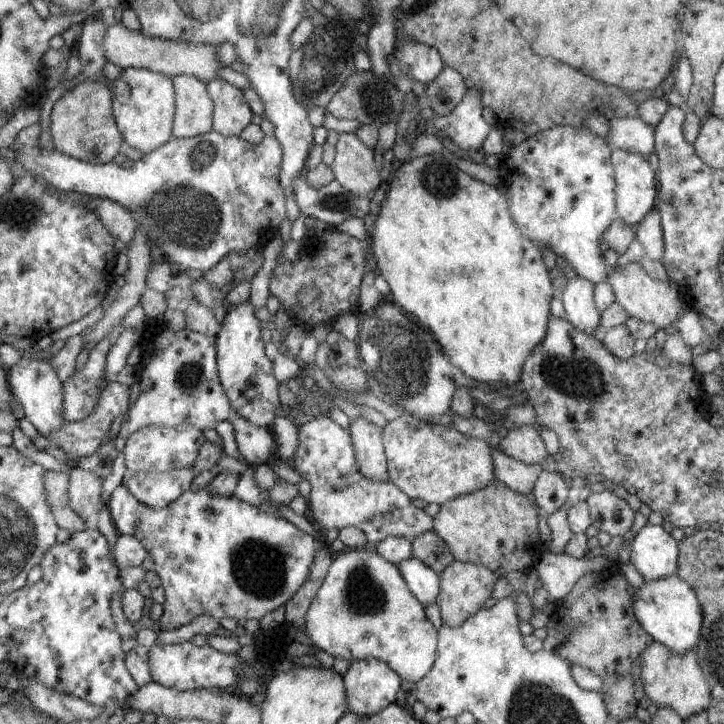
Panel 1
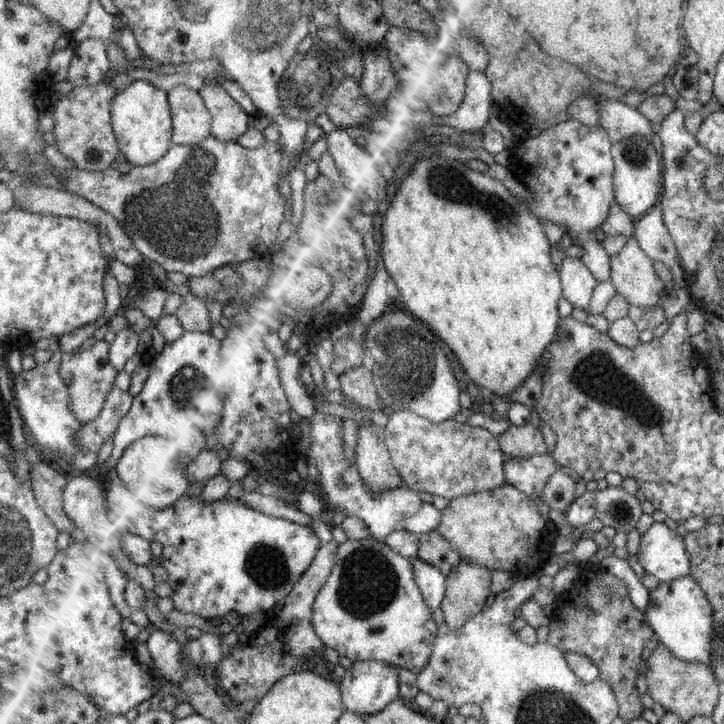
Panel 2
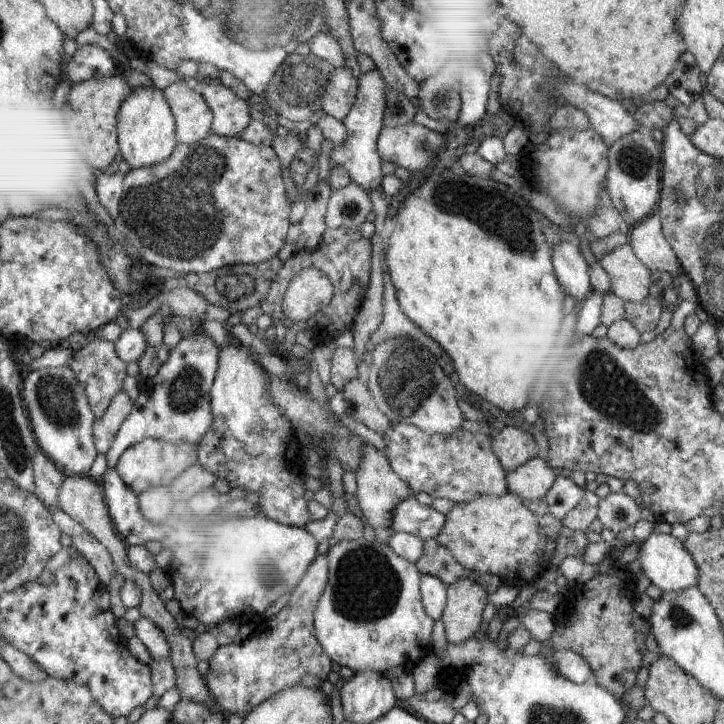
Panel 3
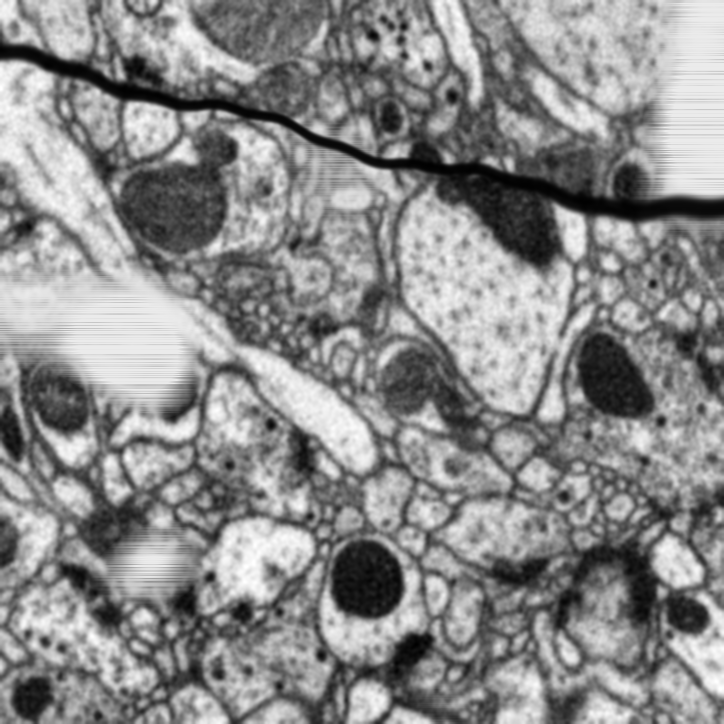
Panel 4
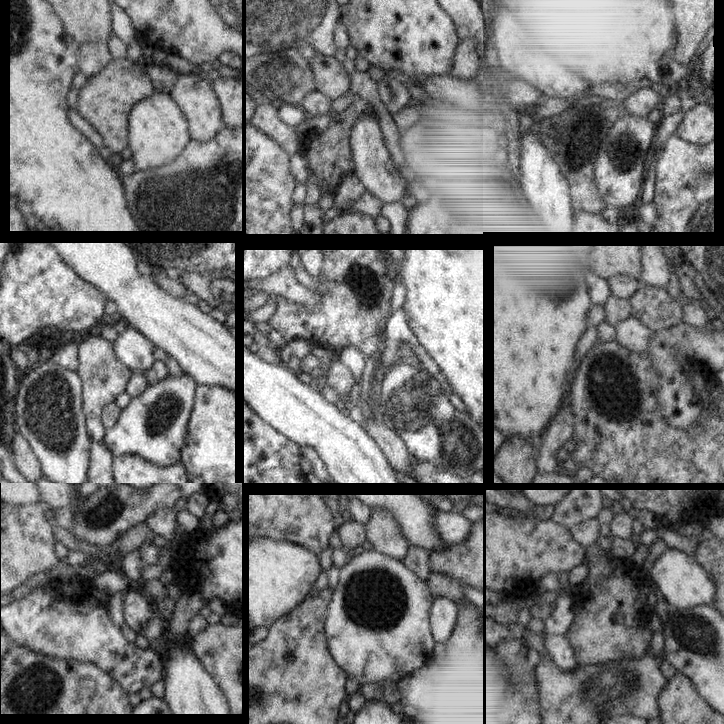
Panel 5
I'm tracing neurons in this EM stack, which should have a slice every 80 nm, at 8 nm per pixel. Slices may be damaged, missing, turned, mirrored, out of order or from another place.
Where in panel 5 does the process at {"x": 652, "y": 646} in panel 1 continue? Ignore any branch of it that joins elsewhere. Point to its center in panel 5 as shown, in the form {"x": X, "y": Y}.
{"x": 690, "y": 721}

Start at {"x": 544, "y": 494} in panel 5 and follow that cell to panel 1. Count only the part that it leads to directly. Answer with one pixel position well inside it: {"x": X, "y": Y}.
{"x": 516, "y": 475}

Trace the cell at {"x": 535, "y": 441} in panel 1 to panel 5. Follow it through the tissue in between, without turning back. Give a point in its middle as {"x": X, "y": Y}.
{"x": 515, "y": 465}

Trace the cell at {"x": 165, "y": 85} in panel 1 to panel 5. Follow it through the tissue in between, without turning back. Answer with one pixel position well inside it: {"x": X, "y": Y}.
{"x": 160, "y": 132}

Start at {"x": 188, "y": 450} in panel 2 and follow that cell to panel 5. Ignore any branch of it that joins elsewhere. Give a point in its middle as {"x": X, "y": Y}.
{"x": 136, "y": 478}

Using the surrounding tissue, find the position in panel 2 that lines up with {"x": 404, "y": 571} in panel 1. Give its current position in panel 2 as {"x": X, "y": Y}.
{"x": 407, "y": 567}

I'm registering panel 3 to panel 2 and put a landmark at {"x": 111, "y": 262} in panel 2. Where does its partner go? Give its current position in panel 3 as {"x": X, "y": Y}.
{"x": 114, "y": 258}

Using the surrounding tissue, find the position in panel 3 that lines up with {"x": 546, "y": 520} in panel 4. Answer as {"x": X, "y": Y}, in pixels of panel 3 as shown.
{"x": 545, "y": 527}

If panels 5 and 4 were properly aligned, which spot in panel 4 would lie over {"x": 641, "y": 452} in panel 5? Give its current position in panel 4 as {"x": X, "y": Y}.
{"x": 632, "y": 441}

